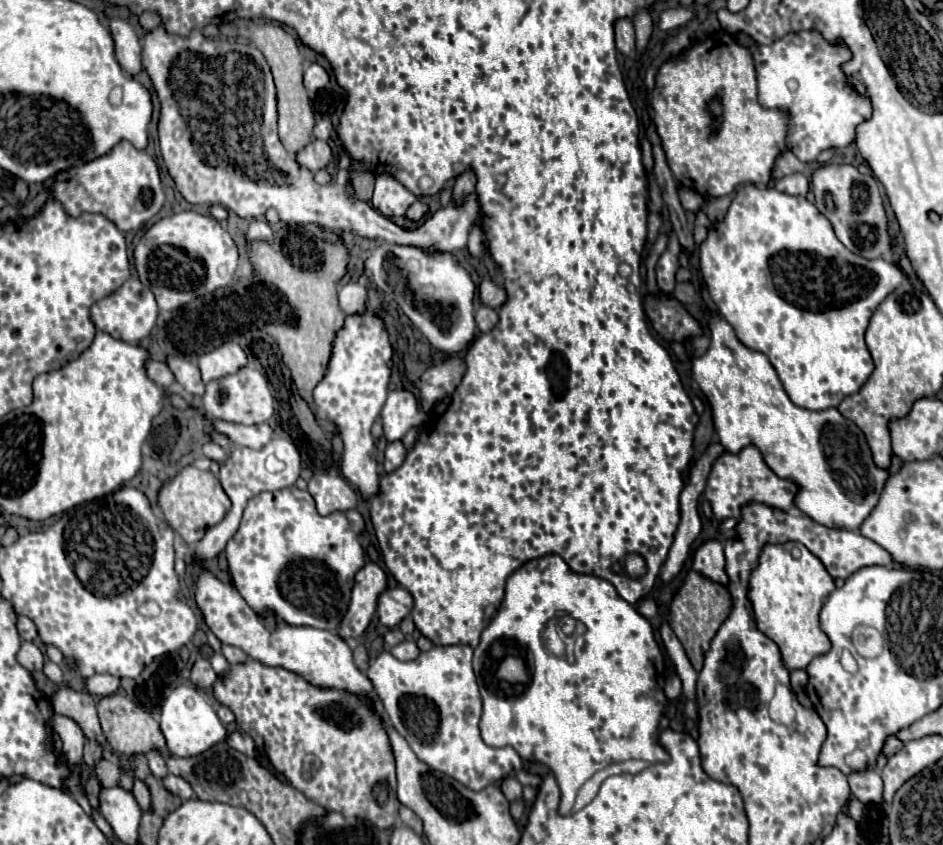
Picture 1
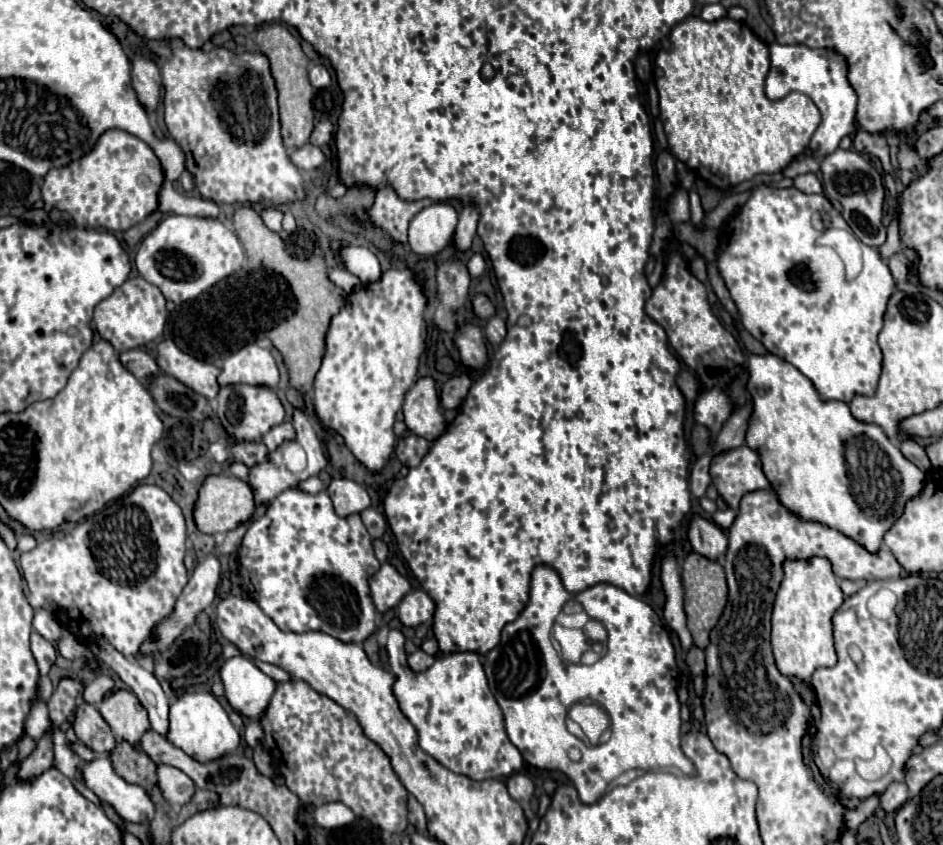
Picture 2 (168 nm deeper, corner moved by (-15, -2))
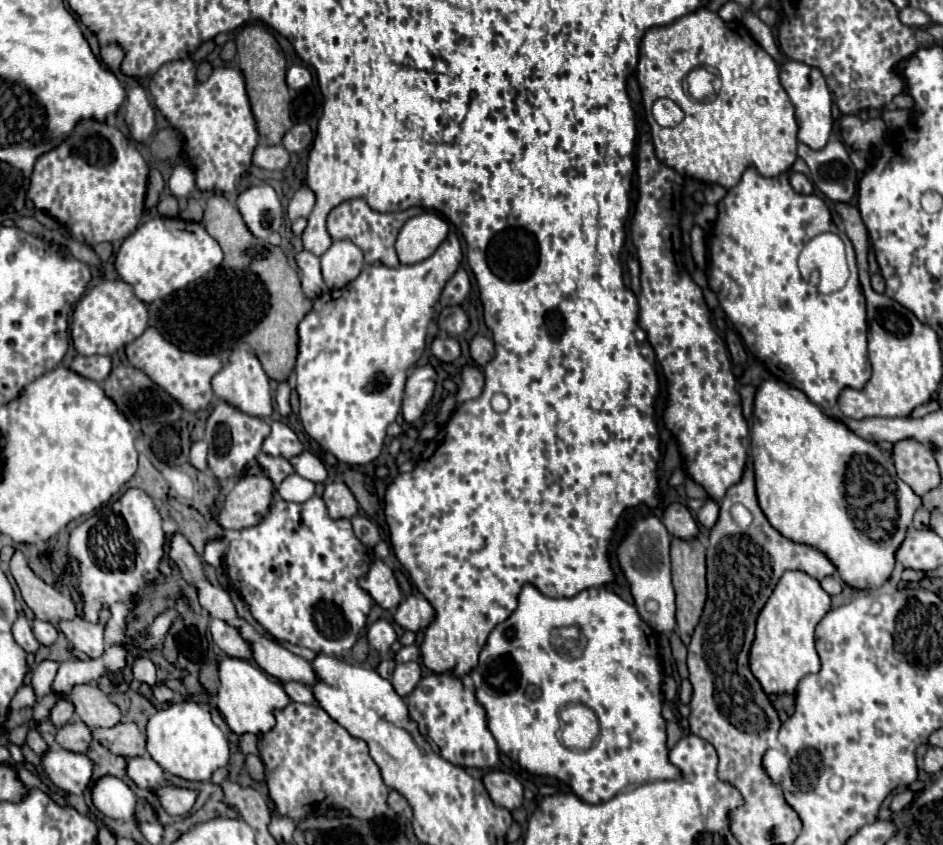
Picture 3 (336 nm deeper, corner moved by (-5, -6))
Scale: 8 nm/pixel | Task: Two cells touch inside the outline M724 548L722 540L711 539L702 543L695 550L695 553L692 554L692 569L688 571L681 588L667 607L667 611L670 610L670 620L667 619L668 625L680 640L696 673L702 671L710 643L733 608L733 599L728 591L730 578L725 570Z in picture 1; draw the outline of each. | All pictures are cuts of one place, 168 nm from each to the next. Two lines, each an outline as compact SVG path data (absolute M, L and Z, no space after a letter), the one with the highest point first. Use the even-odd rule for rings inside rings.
M720 539L705 541L692 554L692 569L704 575L704 578L728 587L730 578L725 570L724 548L724 542Z
M695 570L688 571L681 588L675 594L667 611L670 610L670 620L667 619L671 630L682 644L696 673L702 671L704 658L710 643L716 636L716 631L728 618L733 608L733 599L727 586L712 582Z

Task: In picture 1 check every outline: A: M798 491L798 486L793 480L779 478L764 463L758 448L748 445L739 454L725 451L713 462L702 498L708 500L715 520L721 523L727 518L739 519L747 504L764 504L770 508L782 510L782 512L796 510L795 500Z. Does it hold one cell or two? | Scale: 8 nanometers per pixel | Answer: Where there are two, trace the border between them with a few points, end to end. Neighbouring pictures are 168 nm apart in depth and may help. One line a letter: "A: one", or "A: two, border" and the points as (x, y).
A: one

